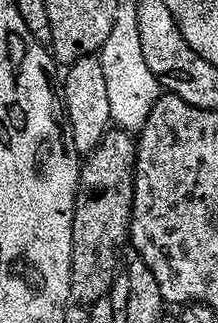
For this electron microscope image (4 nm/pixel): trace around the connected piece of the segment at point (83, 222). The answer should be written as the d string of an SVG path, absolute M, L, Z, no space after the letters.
M112 129L89 152L79 168L69 265L70 297L79 306L89 307L96 300L105 298L118 273L118 251L127 244L129 238L136 151L135 140L129 132Z

